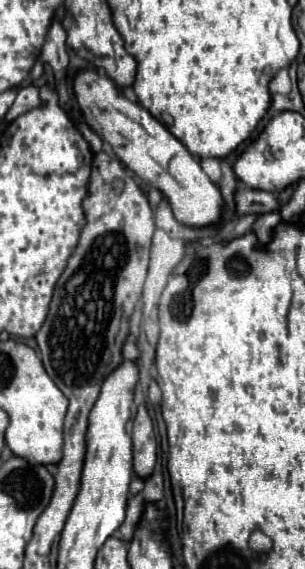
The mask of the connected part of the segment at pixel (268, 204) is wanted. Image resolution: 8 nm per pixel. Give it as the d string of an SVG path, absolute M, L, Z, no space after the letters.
M238 186L234 192L234 204L236 204L236 214L244 216L244 214L266 214L272 212L276 208L284 212L286 206L278 206L278 200L274 198L272 192L264 192L264 190L254 190L248 186Z

